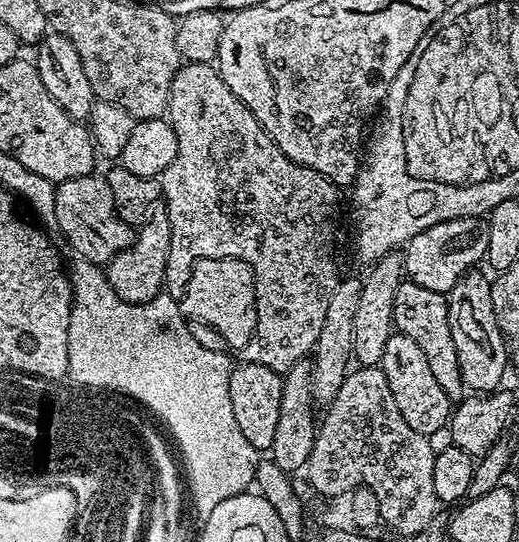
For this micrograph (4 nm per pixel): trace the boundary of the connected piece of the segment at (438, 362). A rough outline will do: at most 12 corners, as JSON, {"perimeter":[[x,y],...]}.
{"perimeter":[[414,282],[395,292],[396,333],[419,344],[439,388],[460,399],[448,297]]}

